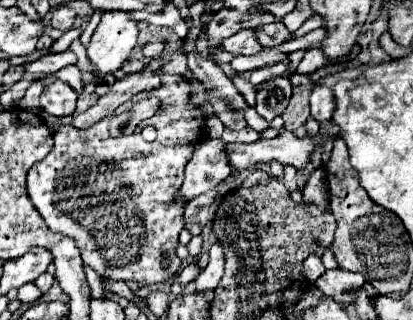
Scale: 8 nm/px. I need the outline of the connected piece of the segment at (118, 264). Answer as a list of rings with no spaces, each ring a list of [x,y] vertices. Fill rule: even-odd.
[[[166,75],[159,88],[149,91],[149,95],[156,95],[162,102],[162,108],[148,120],[158,132],[154,142],[146,142],[140,130],[124,140],[112,138],[108,132],[108,118],[102,118],[86,130],[66,124],[54,132],[52,152],[28,170],[26,190],[46,226],[52,232],[70,236],[80,248],[82,260],[102,278],[158,284],[178,272],[180,258],[174,250],[178,234],[184,228],[184,202],[174,202],[174,194],[184,180],[184,166],[194,154],[196,140],[206,136],[202,110],[190,108],[188,104],[190,90],[192,88],[181,75]]]

